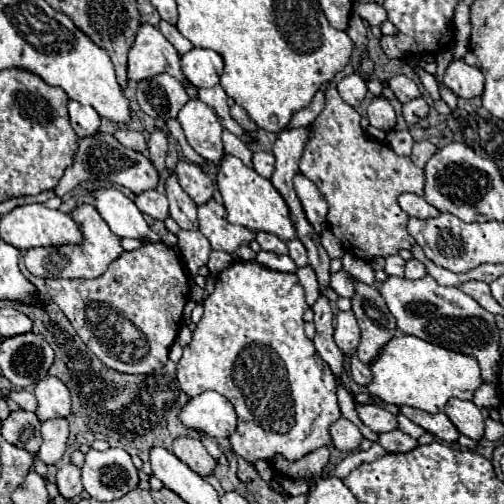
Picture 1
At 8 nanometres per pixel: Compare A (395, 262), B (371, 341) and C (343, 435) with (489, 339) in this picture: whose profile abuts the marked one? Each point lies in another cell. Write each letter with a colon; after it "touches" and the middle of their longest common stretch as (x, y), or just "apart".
A: touches (396, 276)
B: touches (387, 307)
C: apart

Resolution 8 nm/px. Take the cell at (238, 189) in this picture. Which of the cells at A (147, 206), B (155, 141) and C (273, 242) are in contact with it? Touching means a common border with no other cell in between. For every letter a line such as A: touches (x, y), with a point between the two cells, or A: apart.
A: apart
B: apart
C: touches (271, 234)

